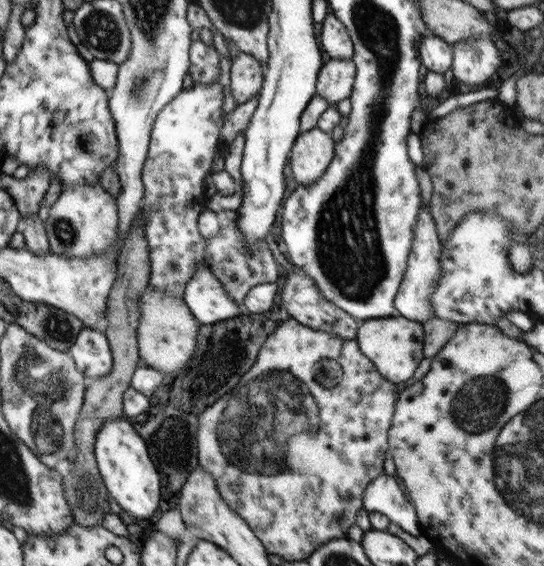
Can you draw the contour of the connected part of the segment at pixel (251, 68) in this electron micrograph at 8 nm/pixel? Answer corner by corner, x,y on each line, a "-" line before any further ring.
246,53
232,55
229,90
237,105
254,99
262,86
262,65

